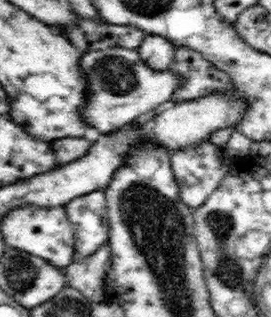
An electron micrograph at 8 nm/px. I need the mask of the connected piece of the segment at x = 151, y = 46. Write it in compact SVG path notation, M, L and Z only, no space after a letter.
M149 35L138 46L137 51L141 56L141 61L154 72L168 70L174 60L174 50L176 45L170 40L157 35Z

